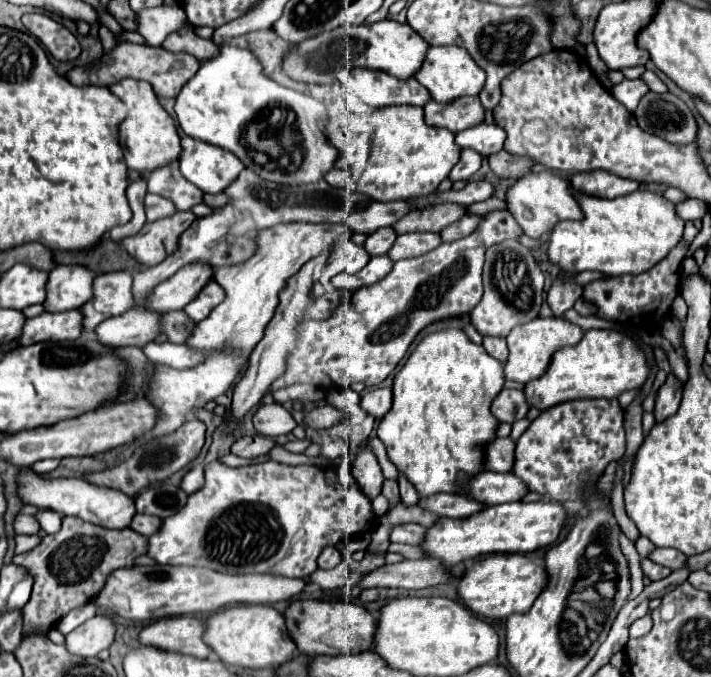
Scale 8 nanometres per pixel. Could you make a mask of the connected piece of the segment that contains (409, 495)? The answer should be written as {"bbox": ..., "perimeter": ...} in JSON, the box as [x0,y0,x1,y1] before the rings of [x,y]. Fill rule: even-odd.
{"bbox":[398,472,419,505],"perimeter":[[[399,472],[398,486],[403,503],[405,505],[416,505],[419,499],[418,492],[402,472]]]}

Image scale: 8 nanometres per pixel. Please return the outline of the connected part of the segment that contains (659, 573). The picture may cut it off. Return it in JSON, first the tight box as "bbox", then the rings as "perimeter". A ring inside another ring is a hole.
{"bbox":[641,559,671,581],"perimeter":[[[641,559],[641,569],[643,569],[643,575],[649,577],[651,581],[661,579],[661,577],[667,577],[667,575],[671,573],[669,569],[665,569],[665,567],[661,567],[661,565],[649,561],[649,559]]]}

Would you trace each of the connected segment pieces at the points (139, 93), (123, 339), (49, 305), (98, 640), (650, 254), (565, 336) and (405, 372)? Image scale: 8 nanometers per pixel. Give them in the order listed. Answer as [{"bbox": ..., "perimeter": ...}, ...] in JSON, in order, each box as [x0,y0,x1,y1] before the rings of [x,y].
[{"bbox":[109,79,181,171],"perimeter":[[[121,79],[117,83],[111,83],[109,89],[129,109],[127,119],[119,127],[119,143],[123,147],[123,157],[125,157],[127,167],[133,171],[147,171],[147,169],[153,171],[165,165],[167,161],[177,159],[181,153],[181,145],[179,145],[175,121],[159,105],[151,85],[145,81],[137,81],[137,79]]]},{"bbox":[95,309,159,347],"perimeter":[[[129,309],[119,317],[111,317],[95,327],[95,337],[107,347],[143,347],[159,333],[159,313]]]},{"bbox":[45,265,95,311],"perimeter":[[[57,265],[49,273],[45,311],[81,309],[93,297],[95,273],[83,265]]]},{"bbox":[65,615,115,657],"perimeter":[[[95,615],[93,619],[85,621],[69,635],[65,635],[65,647],[69,653],[79,657],[93,657],[107,649],[113,643],[115,625],[107,615]]]},{"bbox":[547,189,685,275],"perimeter":[[[573,189],[573,197],[581,205],[581,221],[561,221],[549,233],[547,259],[565,273],[585,269],[603,275],[639,275],[657,265],[683,235],[685,221],[675,215],[671,201],[651,191],[635,191],[617,199],[589,197]]]},{"bbox":[505,317,583,383],"perimeter":[[[535,317],[525,325],[517,325],[517,329],[513,329],[507,337],[509,359],[505,363],[505,377],[521,383],[537,379],[547,369],[549,359],[557,349],[565,345],[575,345],[577,341],[581,341],[581,337],[583,337],[581,327],[573,325],[565,317]]]},{"bbox":[377,329,503,495],"perimeter":[[[441,329],[423,337],[415,351],[405,361],[403,369],[393,377],[393,405],[389,413],[379,421],[377,435],[387,447],[389,459],[407,479],[417,487],[419,495],[433,495],[439,491],[459,493],[457,471],[475,475],[483,469],[483,445],[495,439],[497,419],[491,415],[489,405],[493,397],[503,389],[503,363],[489,357],[481,345],[475,345],[461,329]]]}]

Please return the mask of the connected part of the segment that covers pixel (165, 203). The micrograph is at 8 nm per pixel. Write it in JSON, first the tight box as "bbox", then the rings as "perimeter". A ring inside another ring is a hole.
{"bbox":[145,193,175,221],"perimeter":[[[147,193],[145,195],[145,215],[147,221],[157,221],[161,217],[169,217],[175,213],[175,205],[169,199],[163,199],[159,195]]]}

